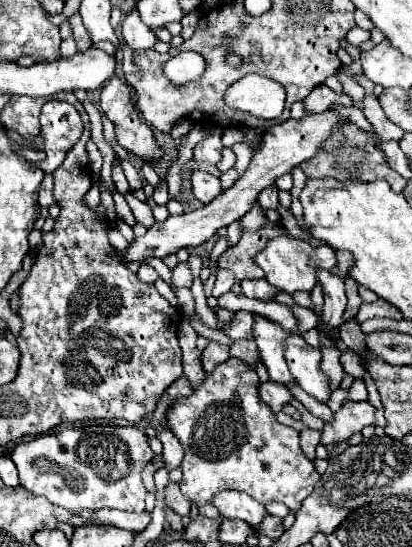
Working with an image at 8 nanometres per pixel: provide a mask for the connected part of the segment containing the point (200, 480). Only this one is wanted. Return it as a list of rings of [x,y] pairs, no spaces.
[[[228,358],[226,362],[218,364],[218,366],[214,368],[214,372],[206,374],[204,382],[202,382],[188,398],[176,398],[176,400],[170,404],[170,408],[166,410],[166,416],[164,416],[164,428],[168,428],[168,430],[180,440],[180,444],[184,446],[184,460],[182,460],[182,464],[180,464],[180,468],[182,468],[180,490],[182,490],[182,494],[186,496],[186,500],[190,500],[190,502],[194,502],[194,504],[196,504],[196,502],[212,502],[214,496],[220,494],[222,490],[238,490],[238,492],[250,494],[250,496],[256,498],[260,504],[282,502],[282,504],[286,504],[292,512],[296,512],[296,510],[300,510],[300,504],[312,494],[316,482],[320,480],[320,474],[318,474],[314,462],[308,460],[308,458],[302,454],[300,444],[298,444],[298,430],[294,430],[294,428],[290,428],[290,426],[284,426],[284,424],[278,424],[276,418],[274,418],[274,412],[260,400],[256,388],[258,388],[258,376],[256,376],[256,372],[254,372],[248,364],[244,364],[244,360]]]

